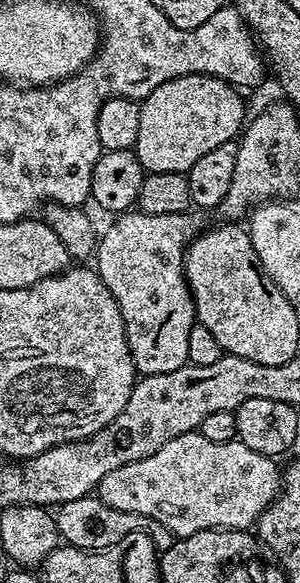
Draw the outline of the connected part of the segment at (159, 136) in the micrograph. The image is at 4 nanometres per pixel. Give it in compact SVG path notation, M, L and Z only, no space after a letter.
M189 74L160 84L160 88L141 99L139 135L133 151L143 171L181 174L190 170L200 156L212 152L212 148L235 141L243 133L248 118L246 106L238 94L241 93L223 78Z

